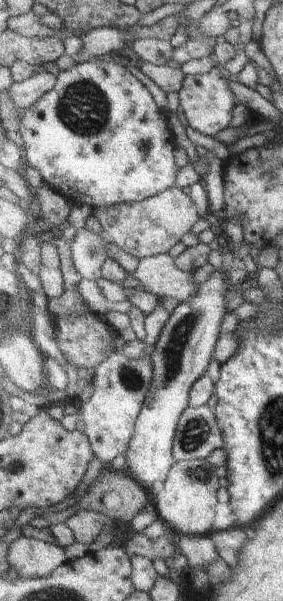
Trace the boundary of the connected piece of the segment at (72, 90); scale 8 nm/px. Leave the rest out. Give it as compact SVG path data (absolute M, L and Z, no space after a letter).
M114 57L98 58L97 61L85 62L77 64L70 70L64 70L58 75L58 82L55 89L46 93L33 107L26 109L22 117L22 128L19 131L24 141L24 149L26 153L27 164L40 172L44 183L50 184L58 192L67 195L69 199L83 205L89 204L98 207L107 207L110 205L119 205L122 203L135 203L144 199L159 195L169 188L175 188L176 177L178 174L178 165L175 159L175 150L178 146L175 142L175 135L169 126L168 116L166 112L159 108L155 103L153 95L149 93L149 89L133 75L131 70L123 64L118 64Z

